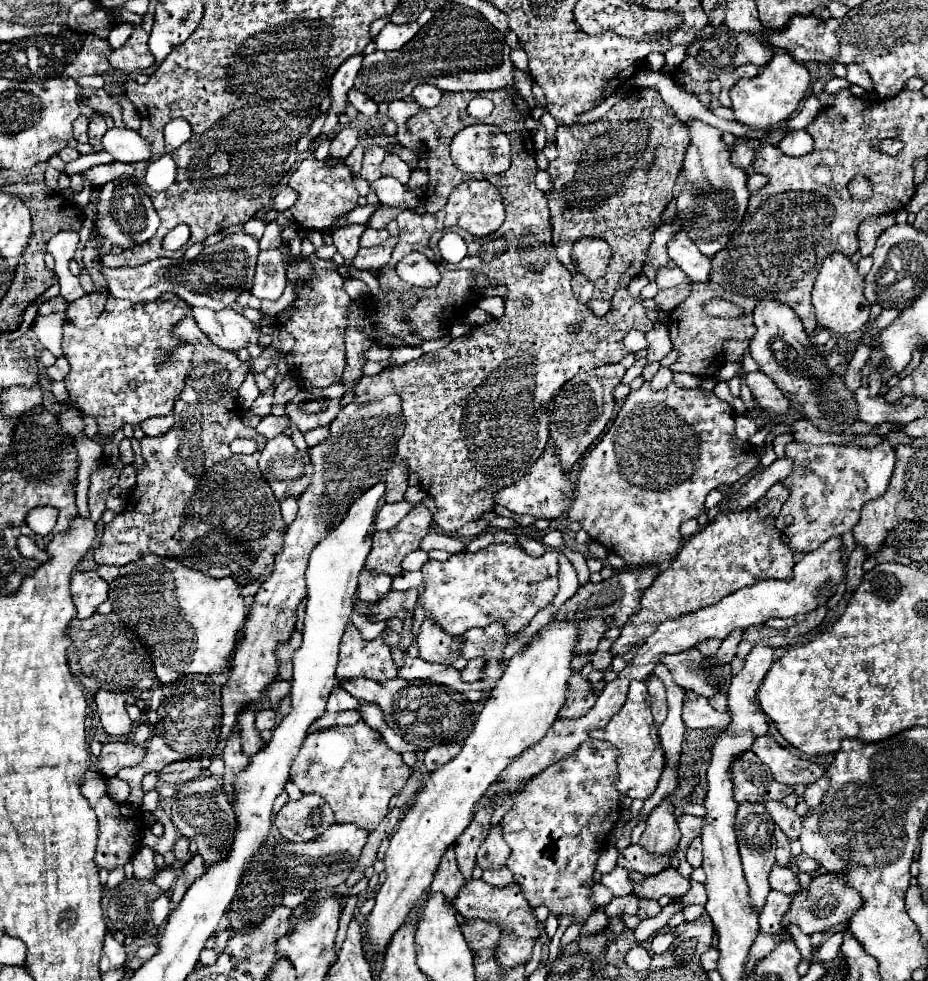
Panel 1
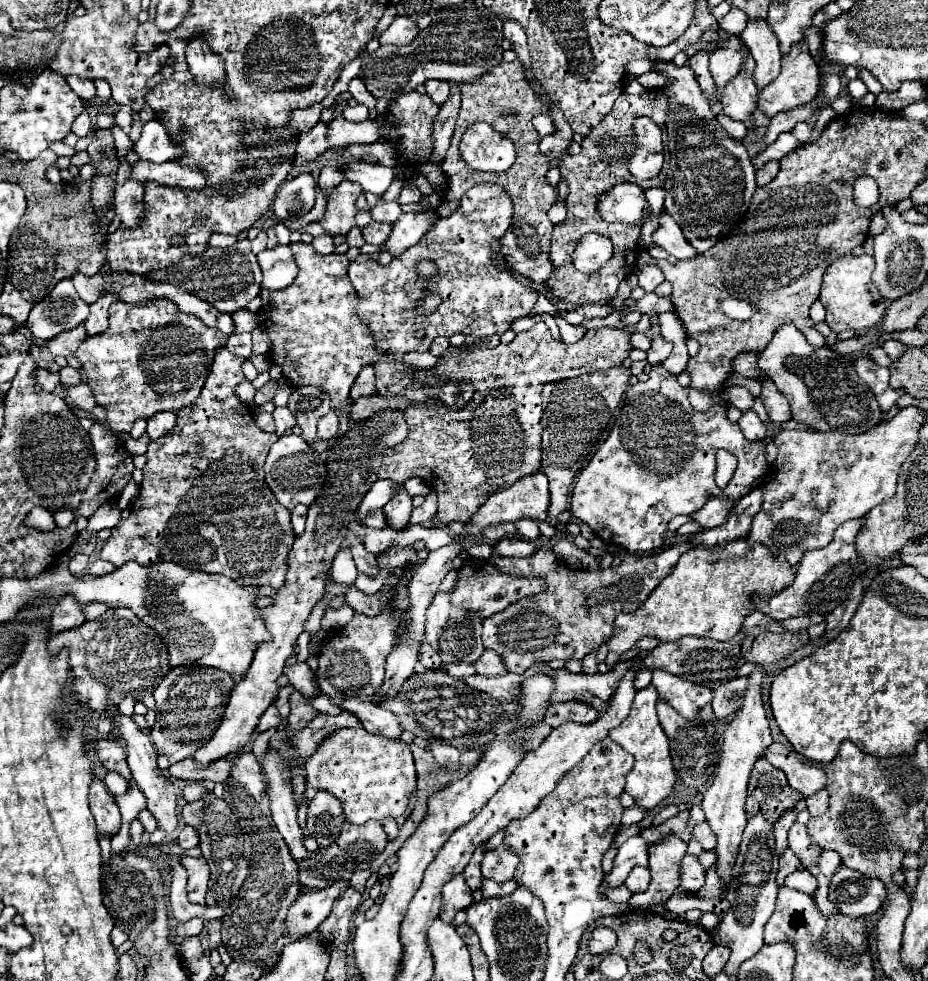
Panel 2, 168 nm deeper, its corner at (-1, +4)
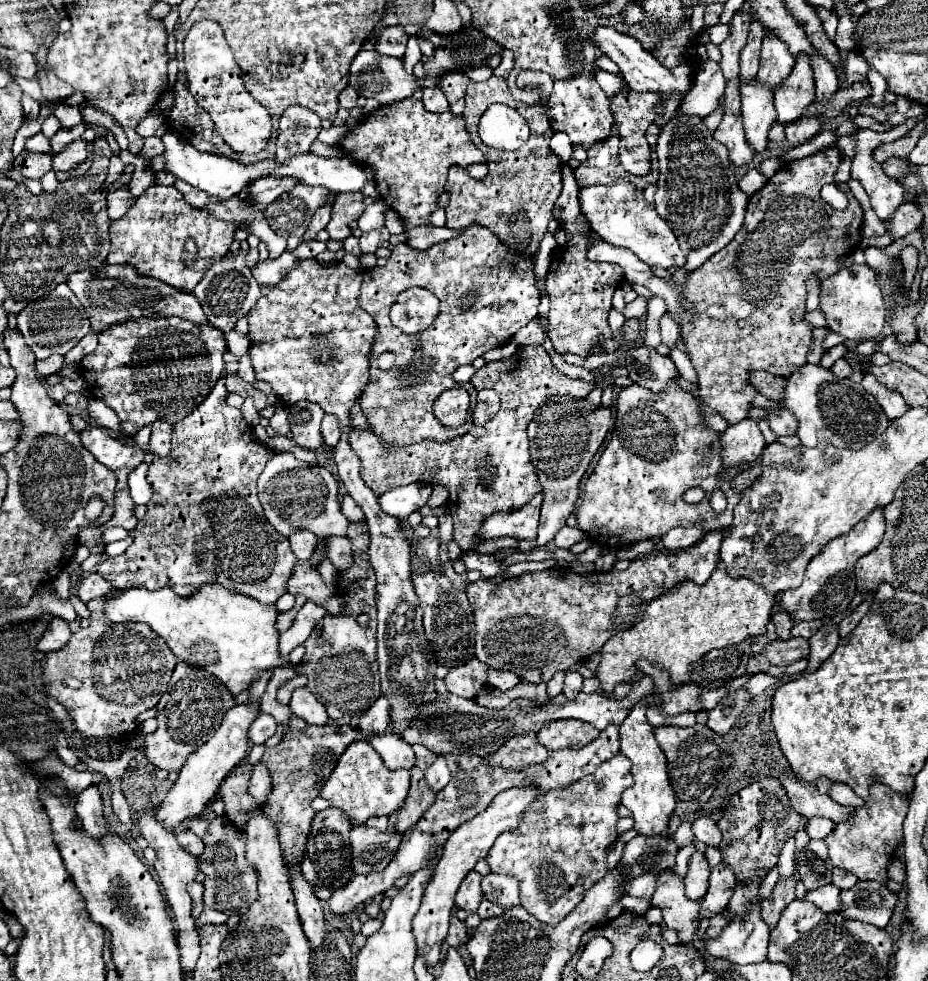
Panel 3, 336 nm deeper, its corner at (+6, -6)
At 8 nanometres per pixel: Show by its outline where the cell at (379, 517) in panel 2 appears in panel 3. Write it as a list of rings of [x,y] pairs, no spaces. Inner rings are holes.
[[[344,495],[344,501],[342,501],[342,513],[348,521],[352,523],[362,523],[364,521],[364,513],[362,509],[354,503],[354,499],[350,495]]]

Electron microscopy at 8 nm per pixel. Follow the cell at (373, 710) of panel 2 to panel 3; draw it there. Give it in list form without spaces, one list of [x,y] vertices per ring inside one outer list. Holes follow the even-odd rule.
[[[382,733],[380,737],[368,737],[366,741],[374,745],[374,749],[380,753],[388,769],[412,769],[416,765],[414,751],[402,737]]]

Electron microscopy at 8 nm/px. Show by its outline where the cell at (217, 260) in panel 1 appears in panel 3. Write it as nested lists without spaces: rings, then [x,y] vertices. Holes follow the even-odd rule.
[[[246,240],[240,243],[240,249],[242,249],[242,253],[238,257],[224,257],[222,261],[214,263],[206,271],[206,277],[202,277],[202,281],[194,289],[194,295],[198,297],[198,301],[202,301],[202,309],[208,317],[208,321],[214,327],[218,327],[220,331],[234,329],[236,321],[246,317],[250,313],[250,309],[256,305],[256,301],[260,299],[260,285],[252,277],[250,269],[244,265],[244,257],[248,253]]]

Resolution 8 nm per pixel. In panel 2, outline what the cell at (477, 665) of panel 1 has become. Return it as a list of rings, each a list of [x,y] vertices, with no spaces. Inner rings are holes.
[[[487,649],[477,661],[475,661],[475,673],[479,675],[485,675],[485,677],[495,677],[495,675],[501,675],[505,673],[505,665],[501,663],[499,655],[491,649]]]

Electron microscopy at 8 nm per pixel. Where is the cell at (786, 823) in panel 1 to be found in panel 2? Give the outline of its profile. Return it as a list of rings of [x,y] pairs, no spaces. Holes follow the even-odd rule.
[[[793,823],[789,827],[789,839],[787,839],[787,843],[789,843],[791,851],[799,857],[801,865],[807,871],[811,871],[813,875],[819,875],[819,871],[817,871],[817,855],[819,855],[821,849],[817,845],[813,845],[813,841],[809,839],[805,825]]]

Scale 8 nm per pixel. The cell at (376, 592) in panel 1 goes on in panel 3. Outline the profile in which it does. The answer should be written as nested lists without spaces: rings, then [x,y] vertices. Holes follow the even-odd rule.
[[[326,537],[324,549],[336,569],[348,569],[352,565],[352,549],[348,537]]]

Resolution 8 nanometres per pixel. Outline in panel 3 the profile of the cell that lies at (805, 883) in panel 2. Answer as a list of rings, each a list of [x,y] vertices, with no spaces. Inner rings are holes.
[[[826,885],[822,889],[816,889],[814,893],[806,893],[806,899],[818,905],[822,911],[840,911],[842,909],[842,899],[840,899],[840,889],[836,885]]]

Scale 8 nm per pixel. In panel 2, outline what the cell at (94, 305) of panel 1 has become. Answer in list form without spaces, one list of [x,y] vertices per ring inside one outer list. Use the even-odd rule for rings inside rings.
[[[79,323],[75,329],[63,331],[61,335],[53,337],[51,341],[47,341],[47,349],[49,349],[53,355],[69,357],[69,355],[73,355],[75,349],[81,345],[81,339],[85,339],[85,335],[87,335],[85,323]]]

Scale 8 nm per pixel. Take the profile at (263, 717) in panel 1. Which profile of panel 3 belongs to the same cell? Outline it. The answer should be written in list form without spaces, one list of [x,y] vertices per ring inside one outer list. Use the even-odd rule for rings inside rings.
[[[258,713],[258,717],[254,719],[254,723],[250,725],[250,731],[248,731],[248,737],[254,745],[262,745],[266,739],[270,739],[274,733],[276,733],[276,721],[272,715],[266,715],[266,713]]]

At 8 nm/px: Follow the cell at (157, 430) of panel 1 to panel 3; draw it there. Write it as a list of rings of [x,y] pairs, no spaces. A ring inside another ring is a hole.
[[[154,421],[152,439],[150,439],[152,453],[156,453],[156,455],[170,453],[170,437],[172,437],[172,425],[168,421]]]

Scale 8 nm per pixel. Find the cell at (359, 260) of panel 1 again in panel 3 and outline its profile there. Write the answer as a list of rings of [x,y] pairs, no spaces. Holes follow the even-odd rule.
[[[422,225],[422,227],[414,227],[408,233],[408,245],[414,249],[428,249],[440,241],[448,241],[458,237],[462,231],[454,231],[448,227],[434,227],[434,225]]]

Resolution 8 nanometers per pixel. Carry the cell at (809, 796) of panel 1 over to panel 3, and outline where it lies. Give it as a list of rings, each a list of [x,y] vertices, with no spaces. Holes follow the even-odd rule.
[[[812,817],[810,821],[808,821],[808,829],[806,829],[806,833],[810,835],[810,839],[826,839],[832,831],[834,831],[834,823],[832,821],[826,821],[826,819],[822,819],[822,817]]]

